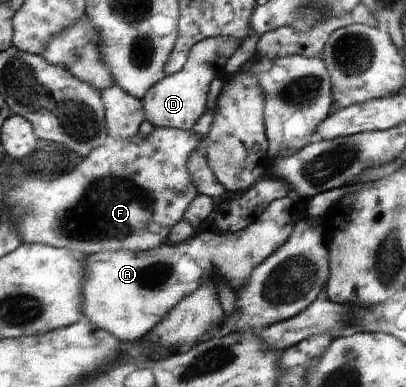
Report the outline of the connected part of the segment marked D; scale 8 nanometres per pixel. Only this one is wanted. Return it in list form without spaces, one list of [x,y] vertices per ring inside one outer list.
[[[214,37],[201,40],[191,49],[191,55],[180,72],[165,76],[142,99],[145,120],[155,128],[191,130],[207,111],[209,85],[215,77],[224,74],[225,63],[235,53],[239,42],[231,37]]]

